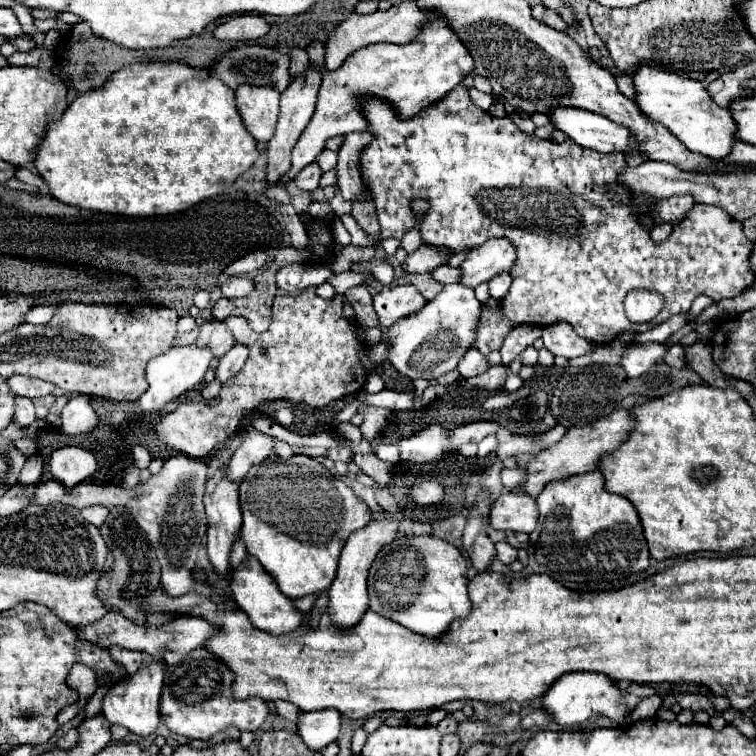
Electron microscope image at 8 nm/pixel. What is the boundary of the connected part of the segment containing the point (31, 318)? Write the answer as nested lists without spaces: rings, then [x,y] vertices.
[[[38,305],[26,313],[24,321],[34,325],[46,325],[54,317],[54,313],[58,313],[58,305]]]

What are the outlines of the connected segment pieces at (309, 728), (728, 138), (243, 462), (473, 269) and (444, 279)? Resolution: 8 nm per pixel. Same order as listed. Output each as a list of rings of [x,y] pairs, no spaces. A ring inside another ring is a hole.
[[[320,709],[304,713],[298,721],[298,735],[310,749],[324,749],[340,735],[340,713],[336,709]]]
[[[640,65],[634,73],[636,85],[636,105],[640,111],[662,125],[666,125],[692,153],[702,153],[712,161],[724,161],[730,153],[736,139],[738,125],[732,119],[730,111],[714,105],[706,87],[700,81],[688,79],[676,71],[656,69],[648,65]]]
[[[248,431],[244,443],[230,457],[230,463],[226,467],[226,479],[240,483],[248,475],[248,471],[256,463],[262,463],[270,453],[272,453],[270,437],[260,431]]]
[[[488,239],[478,249],[474,249],[468,259],[460,265],[462,269],[462,285],[478,287],[484,281],[490,281],[498,273],[510,271],[514,267],[516,253],[514,245],[506,239]]]
[[[444,265],[444,267],[436,267],[432,271],[432,277],[440,283],[458,283],[458,277],[460,277],[460,269],[458,267],[450,267],[450,265]]]

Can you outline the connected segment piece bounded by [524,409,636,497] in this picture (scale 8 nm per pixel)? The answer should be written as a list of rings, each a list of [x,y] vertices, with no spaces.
[[[620,409],[620,411],[614,411],[612,415],[608,415],[604,419],[598,419],[592,425],[568,429],[566,435],[558,443],[554,443],[554,447],[548,447],[548,449],[540,451],[526,465],[528,481],[524,483],[524,491],[532,497],[538,497],[544,483],[548,483],[548,481],[564,479],[564,477],[570,477],[570,475],[580,475],[580,473],[588,473],[588,471],[598,469],[598,461],[604,455],[614,453],[624,441],[630,439],[630,433],[634,431],[634,425],[636,425],[636,417],[630,411]]]

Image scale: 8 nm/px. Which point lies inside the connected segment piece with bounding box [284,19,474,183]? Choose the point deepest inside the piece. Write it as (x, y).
(412, 77)

